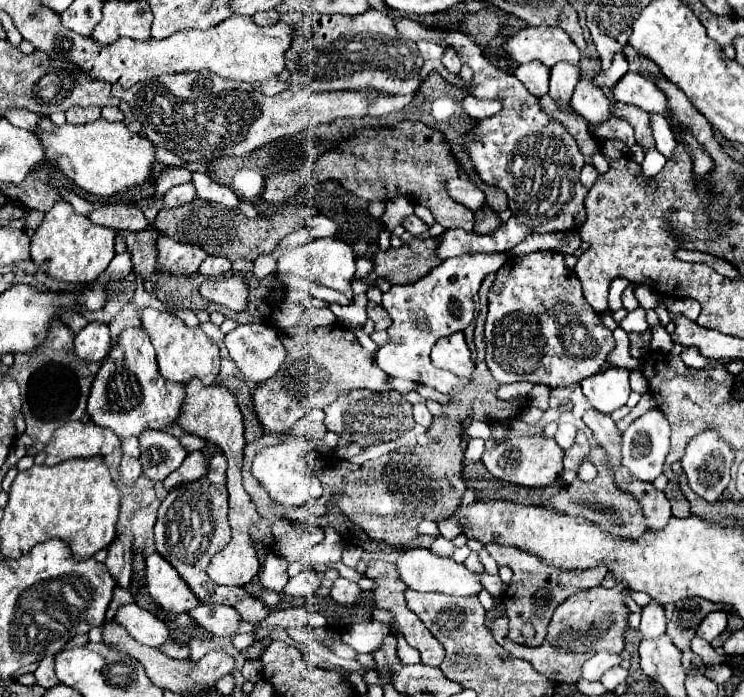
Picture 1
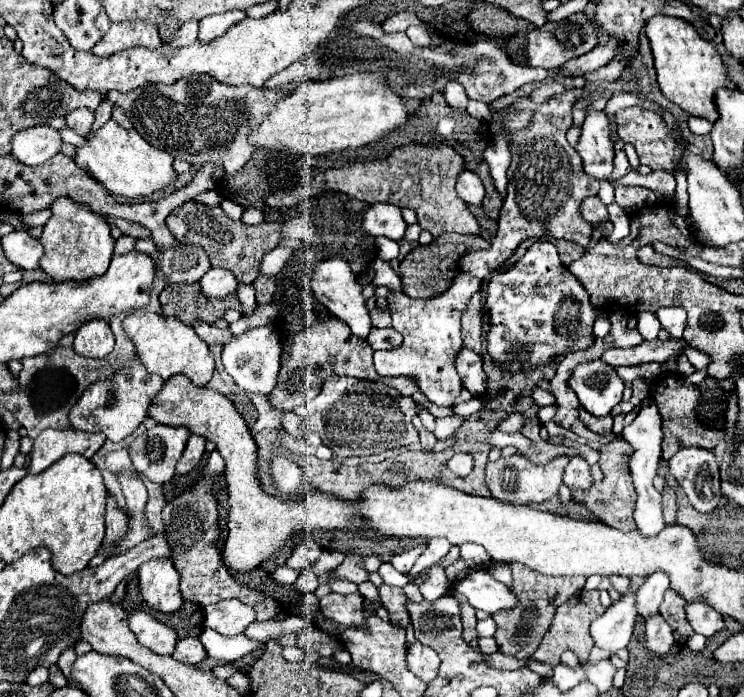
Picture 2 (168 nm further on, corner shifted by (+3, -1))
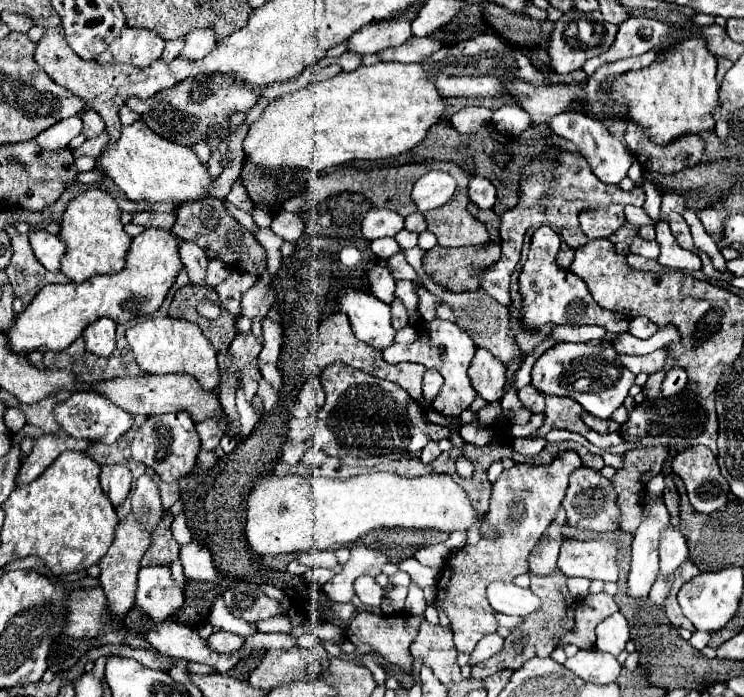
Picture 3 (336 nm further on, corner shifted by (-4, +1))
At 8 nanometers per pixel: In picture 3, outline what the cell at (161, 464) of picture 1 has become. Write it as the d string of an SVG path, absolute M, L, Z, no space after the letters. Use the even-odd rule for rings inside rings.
M173 412L173 414L157 414L149 416L143 426L137 428L135 438L131 442L131 452L137 462L143 462L145 466L153 468L155 474L163 482L173 482L183 476L187 476L193 466L195 458L199 454L199 436L195 432L195 422L187 412Z

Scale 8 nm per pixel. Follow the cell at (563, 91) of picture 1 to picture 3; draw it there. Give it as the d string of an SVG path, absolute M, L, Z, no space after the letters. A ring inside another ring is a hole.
M633 16L619 26L615 44L605 54L585 62L585 74L591 76L601 64L615 62L629 56L639 56L655 48L671 48L677 42L679 40L671 36L667 24L645 16Z

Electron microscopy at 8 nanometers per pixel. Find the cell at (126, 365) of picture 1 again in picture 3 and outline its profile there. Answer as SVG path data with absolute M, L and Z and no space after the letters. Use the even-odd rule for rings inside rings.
M73 392L67 400L55 406L55 420L73 438L103 442L103 444L113 444L133 426L131 414L127 414L125 410L121 410L119 406L115 406L111 400L107 400L103 394L97 392Z

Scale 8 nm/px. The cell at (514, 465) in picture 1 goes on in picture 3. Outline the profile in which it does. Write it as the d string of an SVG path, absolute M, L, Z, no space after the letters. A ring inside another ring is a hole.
M565 450L549 464L515 464L513 468L503 470L499 480L493 484L481 534L491 534L491 530L495 530L495 540L481 538L473 546L467 544L451 552L437 582L437 606L451 620L457 652L471 654L485 634L493 634L497 630L495 610L489 606L485 590L495 580L513 582L519 574L527 572L527 556L547 526L555 520L559 504L565 498L567 478L579 466L579 454L575 450Z

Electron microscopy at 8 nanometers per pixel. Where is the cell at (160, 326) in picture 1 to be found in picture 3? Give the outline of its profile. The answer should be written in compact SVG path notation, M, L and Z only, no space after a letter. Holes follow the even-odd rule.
M145 318L131 326L125 336L137 364L147 374L189 374L203 386L203 390L213 390L219 384L217 352L203 336L199 326L175 318Z

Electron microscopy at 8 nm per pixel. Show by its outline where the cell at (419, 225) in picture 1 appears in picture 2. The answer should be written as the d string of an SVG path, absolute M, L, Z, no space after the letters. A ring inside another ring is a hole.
M372 204L366 214L362 228L372 236L388 236L392 240L400 240L406 232L406 222L402 218L400 208L394 204Z

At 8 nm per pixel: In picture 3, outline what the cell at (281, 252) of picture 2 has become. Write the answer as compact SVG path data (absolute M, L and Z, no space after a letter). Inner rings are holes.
M264 274L258 278L255 286L251 286L245 292L245 296L241 300L241 314L251 320L255 320L255 318L263 320L273 304L273 298L275 298L275 294L271 290L271 278Z

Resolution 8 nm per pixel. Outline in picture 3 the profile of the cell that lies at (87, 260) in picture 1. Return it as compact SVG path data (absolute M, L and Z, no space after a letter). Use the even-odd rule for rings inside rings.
M91 188L67 204L61 220L61 240L67 246L61 258L61 272L71 278L71 282L85 282L97 274L115 274L125 268L125 258L129 252L131 236L123 230L121 208L113 194L105 190Z

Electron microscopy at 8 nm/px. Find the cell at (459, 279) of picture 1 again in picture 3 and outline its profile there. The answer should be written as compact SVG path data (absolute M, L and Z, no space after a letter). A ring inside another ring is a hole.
M435 320L433 328L423 328L419 332L419 338L415 344L409 344L409 346L407 344L395 344L395 346L389 346L387 350L383 350L383 358L389 364L417 362L417 364L423 364L425 368L435 368L443 376L445 382L433 400L433 410L441 412L443 416L459 416L477 398L477 392L469 384L469 376L467 376L467 370L471 366L473 356L475 356L473 340L457 324L443 322L443 320Z

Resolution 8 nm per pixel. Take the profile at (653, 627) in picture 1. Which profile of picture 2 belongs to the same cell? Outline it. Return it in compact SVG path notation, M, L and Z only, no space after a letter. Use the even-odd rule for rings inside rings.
M656 572L646 578L646 582L636 592L636 612L640 618L648 620L648 616L660 614L662 594L668 590L670 580L664 572Z

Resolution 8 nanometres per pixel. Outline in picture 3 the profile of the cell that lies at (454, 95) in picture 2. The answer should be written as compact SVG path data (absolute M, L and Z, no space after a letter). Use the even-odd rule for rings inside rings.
M469 106L469 108L463 108L463 110L455 112L455 114L451 116L449 124L451 124L459 134L471 136L471 134L475 134L483 124L491 122L491 116L493 116L493 112L487 110L487 108Z

